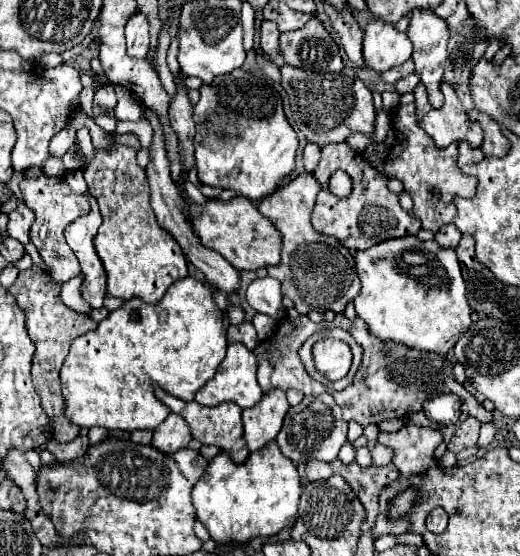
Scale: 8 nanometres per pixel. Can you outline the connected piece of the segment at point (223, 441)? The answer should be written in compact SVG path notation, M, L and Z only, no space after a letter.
M156 389L156 397L172 411L172 413L178 413L182 415L188 425L190 425L190 431L192 431L192 437L198 439L200 443L204 445L216 445L220 447L222 451L226 451L230 455L230 459L234 463L244 463L246 457L250 455L248 451L248 445L244 441L244 429L242 429L242 409L236 405L236 403L220 403L218 407L204 407L196 401L182 401L182 399L176 399L172 397L170 393L166 393L164 389Z

